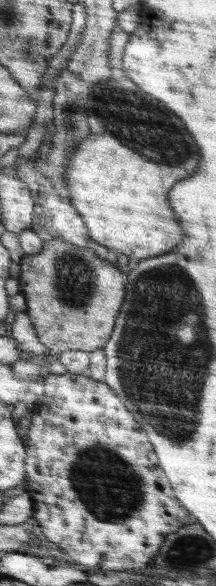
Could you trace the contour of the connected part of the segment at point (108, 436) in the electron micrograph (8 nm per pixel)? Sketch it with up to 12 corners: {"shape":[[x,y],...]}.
{"shape":[[49,375],[26,492],[71,562],[140,570],[196,522],[103,381]]}

